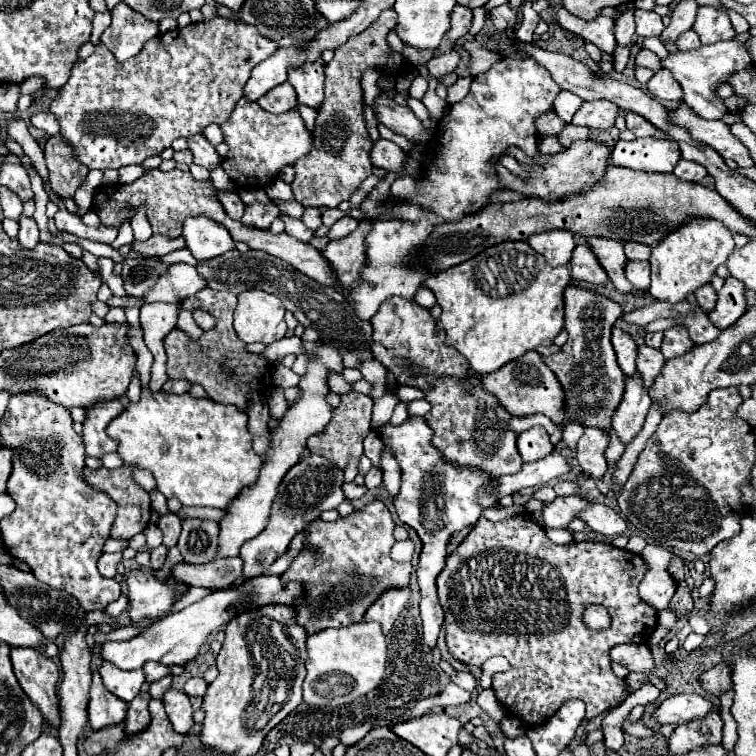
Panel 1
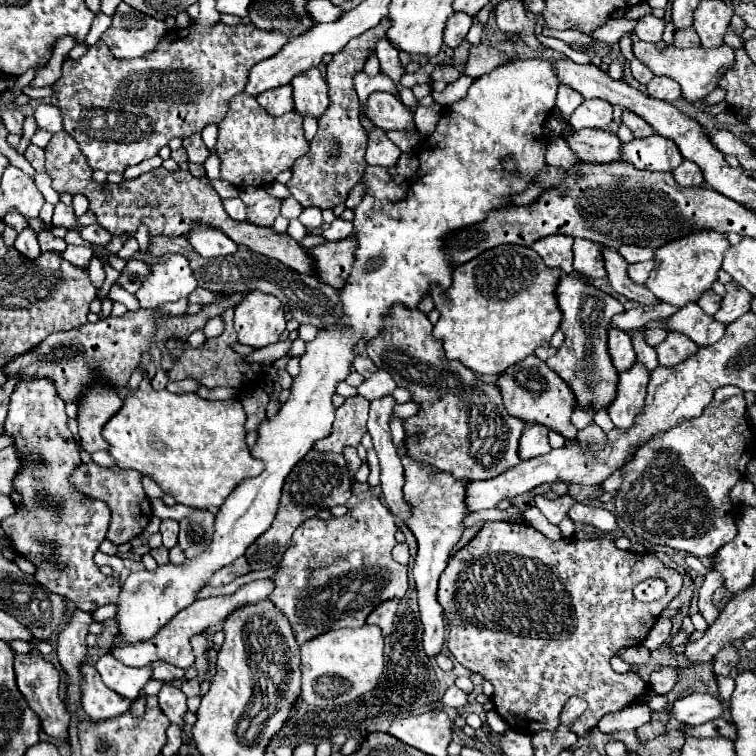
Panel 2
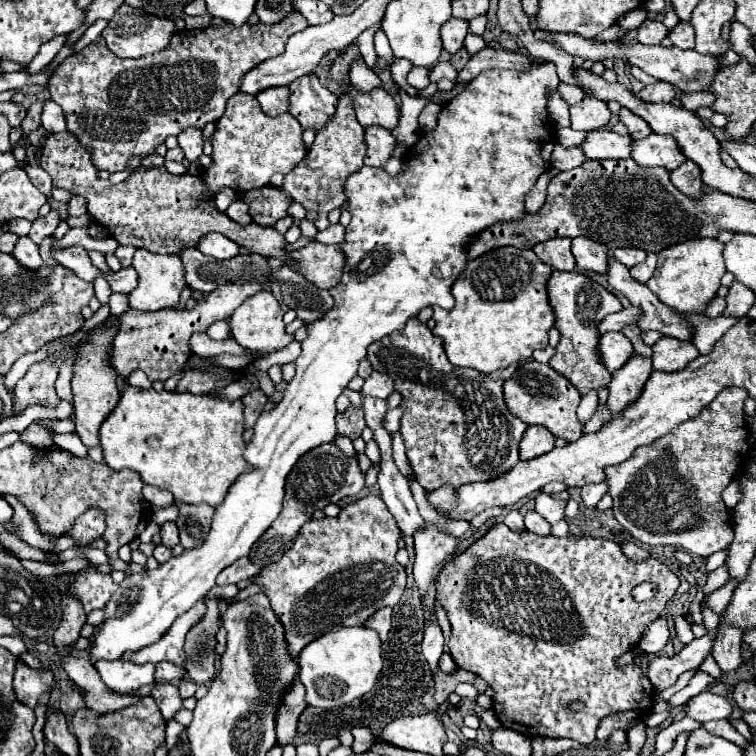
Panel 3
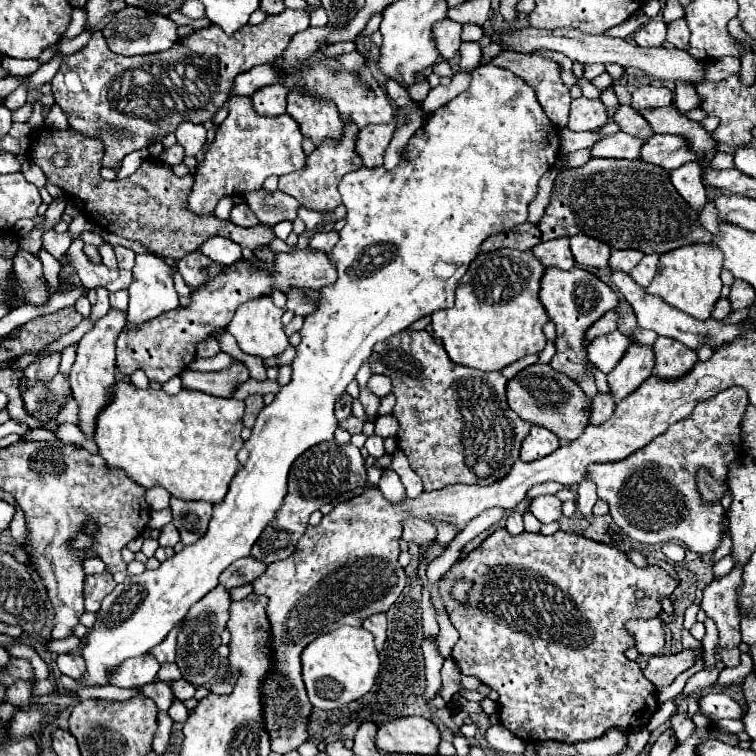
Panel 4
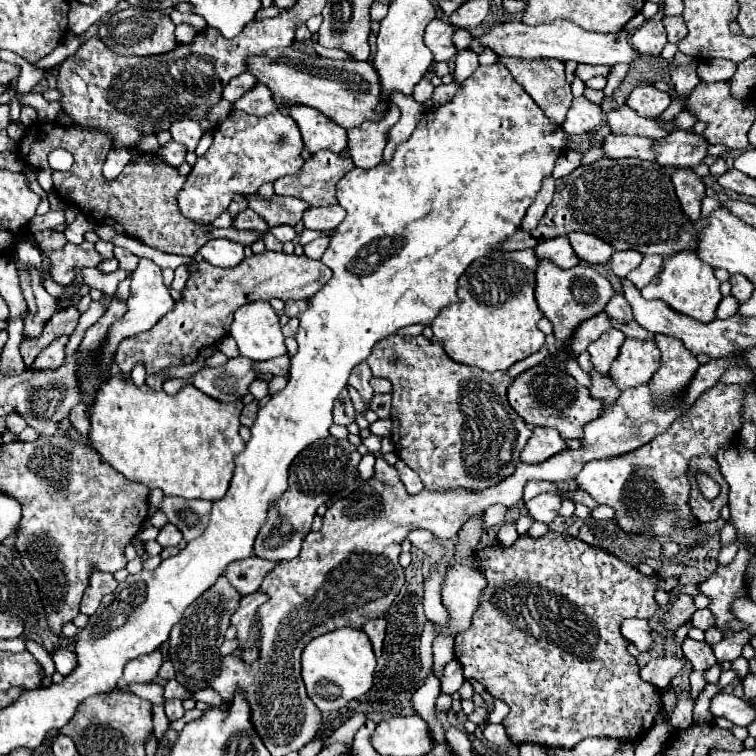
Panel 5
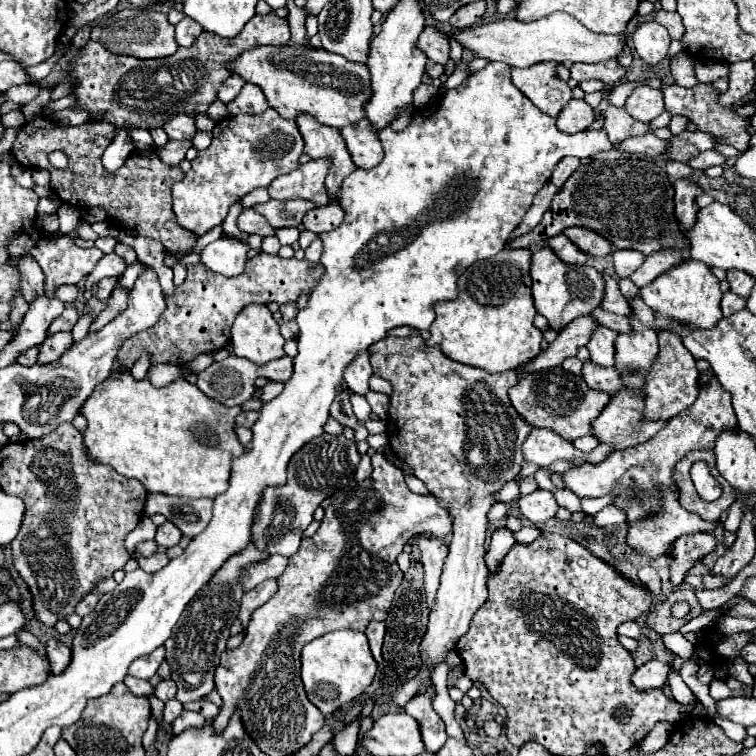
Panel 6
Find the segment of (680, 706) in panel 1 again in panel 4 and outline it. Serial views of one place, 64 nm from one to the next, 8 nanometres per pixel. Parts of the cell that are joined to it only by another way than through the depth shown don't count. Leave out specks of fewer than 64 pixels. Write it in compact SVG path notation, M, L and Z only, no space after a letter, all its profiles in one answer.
M712 692L700 698L700 710L704 716L710 720L720 720L720 718L732 718L732 720L742 720L744 718L744 708L726 696L724 692Z

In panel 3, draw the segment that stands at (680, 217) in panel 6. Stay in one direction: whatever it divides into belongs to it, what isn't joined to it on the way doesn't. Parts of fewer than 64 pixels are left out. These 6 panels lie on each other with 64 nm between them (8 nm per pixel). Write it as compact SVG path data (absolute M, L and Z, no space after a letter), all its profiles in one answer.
M686 160L680 164L676 170L670 172L672 184L686 196L690 198L700 198L702 196L702 178L700 178L700 168L692 160Z

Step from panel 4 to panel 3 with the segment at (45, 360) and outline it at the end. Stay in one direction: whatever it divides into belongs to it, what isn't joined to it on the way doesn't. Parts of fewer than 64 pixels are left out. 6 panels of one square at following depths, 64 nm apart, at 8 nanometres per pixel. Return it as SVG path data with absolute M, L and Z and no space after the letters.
M40 362L28 368L26 376L14 388L14 414L20 414L30 404L48 404L46 408L56 408L60 402L54 382L58 376L58 368Z

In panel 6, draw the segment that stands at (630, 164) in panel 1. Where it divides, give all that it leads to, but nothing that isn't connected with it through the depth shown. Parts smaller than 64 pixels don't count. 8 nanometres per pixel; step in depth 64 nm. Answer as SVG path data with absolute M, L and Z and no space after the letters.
M684 130L682 134L678 136L672 136L668 140L668 154L672 156L672 160L678 160L678 162L686 162L688 158L704 152L704 150L712 150L718 140L708 134L708 132L690 132L690 130Z

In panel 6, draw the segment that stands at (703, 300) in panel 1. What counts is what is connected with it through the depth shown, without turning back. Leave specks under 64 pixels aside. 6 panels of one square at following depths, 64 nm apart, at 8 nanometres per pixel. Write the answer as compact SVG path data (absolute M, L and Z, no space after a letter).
M732 290L724 292L724 298L722 298L722 312L724 312L724 316L732 316L732 314L744 310L746 302L748 302L748 298L736 296Z

